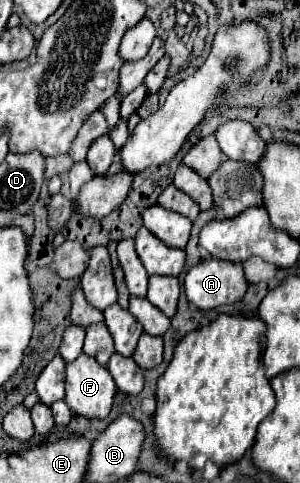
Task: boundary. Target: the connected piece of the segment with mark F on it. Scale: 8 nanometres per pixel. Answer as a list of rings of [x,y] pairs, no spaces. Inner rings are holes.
[[[85,353],[73,363],[67,363],[65,389],[65,403],[71,411],[89,419],[107,417],[117,393],[117,385],[107,367],[101,367]]]

